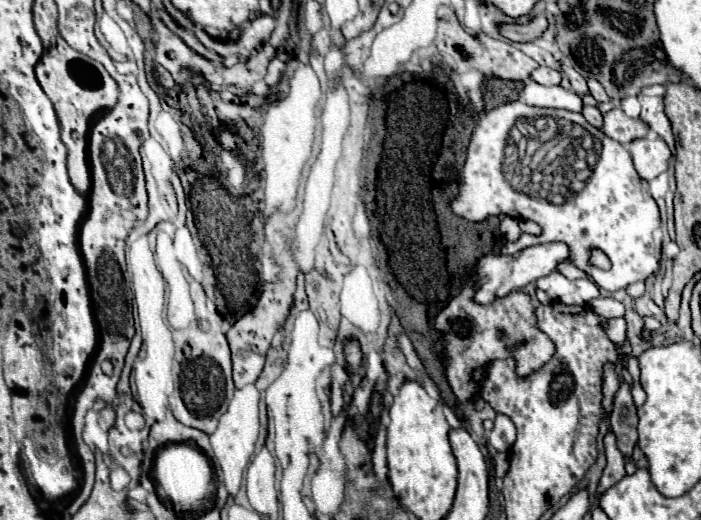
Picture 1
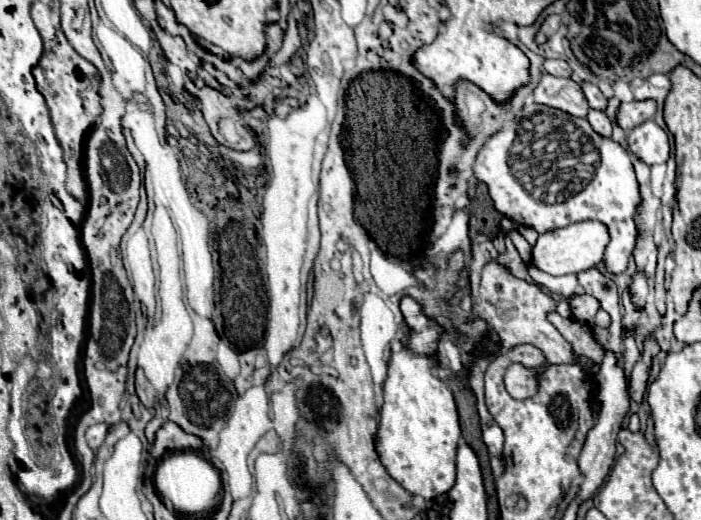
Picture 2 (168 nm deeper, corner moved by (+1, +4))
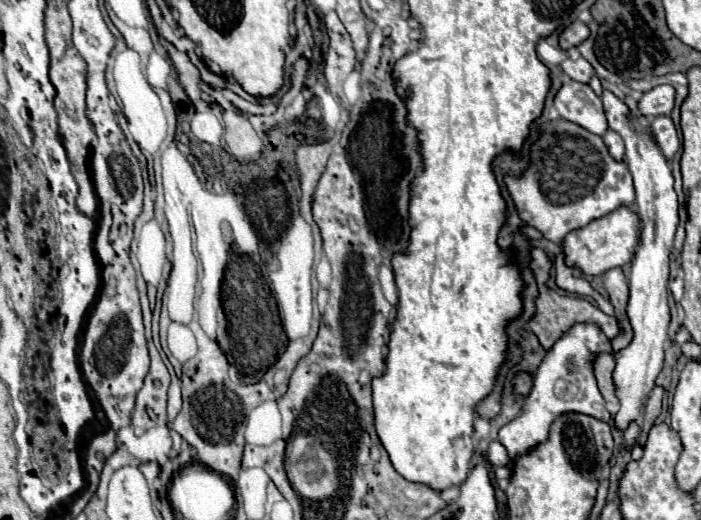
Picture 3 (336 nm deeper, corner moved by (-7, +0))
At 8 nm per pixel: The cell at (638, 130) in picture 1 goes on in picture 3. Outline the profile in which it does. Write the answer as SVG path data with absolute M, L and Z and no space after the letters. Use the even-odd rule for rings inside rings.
M661 84L641 96L639 110L643 116L653 118L661 114L671 114L673 104L675 104L675 88L669 84Z

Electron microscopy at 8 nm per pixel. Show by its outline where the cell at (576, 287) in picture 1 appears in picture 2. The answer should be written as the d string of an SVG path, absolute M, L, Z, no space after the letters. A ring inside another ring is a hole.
M529 266L529 276L539 284L539 286L545 286L549 292L553 294L559 294L559 296L565 296L565 298L573 298L577 294L577 276L551 276L547 272L541 272L533 266Z

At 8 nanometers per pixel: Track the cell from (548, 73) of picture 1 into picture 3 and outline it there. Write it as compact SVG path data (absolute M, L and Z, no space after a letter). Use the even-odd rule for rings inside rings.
M579 56L579 58L567 58L565 62L561 62L561 68L563 68L563 72L571 78L571 80L577 80L577 82L589 82L589 78L595 74L595 70L593 70L593 66L583 58L583 56Z

